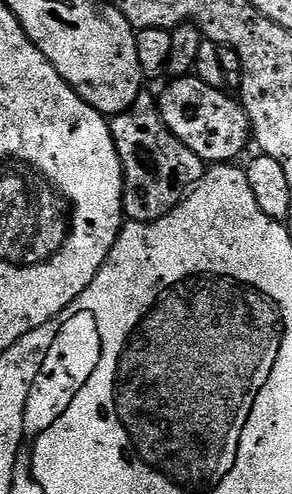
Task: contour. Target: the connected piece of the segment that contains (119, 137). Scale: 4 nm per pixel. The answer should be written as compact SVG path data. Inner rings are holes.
M140 92L139 98L124 113L114 114L109 124L123 168L123 212L127 221L161 219L202 181L205 162L164 127L154 92Z

